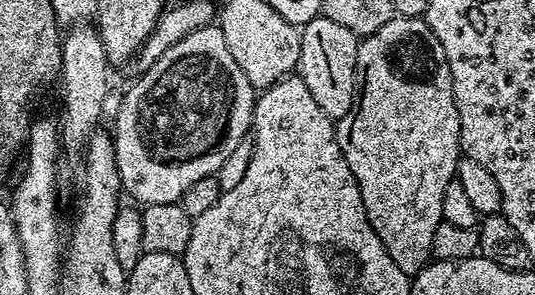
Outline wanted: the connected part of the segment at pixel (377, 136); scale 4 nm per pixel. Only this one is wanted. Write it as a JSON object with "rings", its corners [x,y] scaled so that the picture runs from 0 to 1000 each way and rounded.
{"rings":[[[738,58],[729,64],[703,112],[682,122],[669,149],[669,261],[673,305],[667,312],[658,369],[641,403],[630,407],[628,468],[636,492],[636,519],[643,519],[643,546],[650,546],[650,573],[658,573],[658,600],[665,600],[665,627],[673,641],[673,668],[680,681],[680,722],[703,776],[703,803],[725,844],[725,871],[740,885],[740,902],[768,939],[783,932],[796,895],[806,888],[807,803],[826,753],[826,698],[830,695],[830,641],[850,607],[856,586],[856,546],[864,525],[860,492],[860,383],[852,369],[852,329],[845,315],[845,247],[837,234],[837,193],[830,180],[830,153],[815,112],[789,58]]]}

